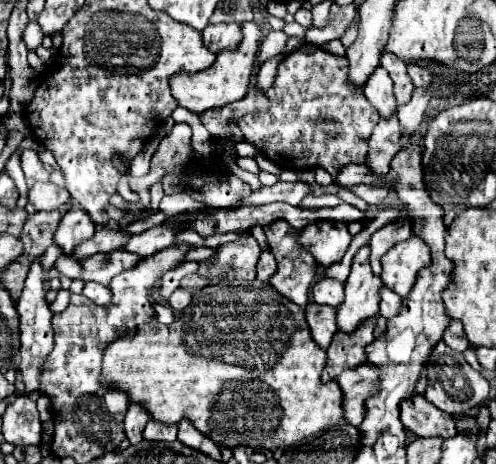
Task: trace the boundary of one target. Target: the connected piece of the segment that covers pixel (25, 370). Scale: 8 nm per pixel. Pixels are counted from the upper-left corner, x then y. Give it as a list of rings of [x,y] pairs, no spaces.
[[[34,259],[24,283],[24,291],[18,299],[18,313],[20,313],[20,331],[22,331],[22,347],[20,347],[20,371],[24,375],[24,385],[26,385],[26,393],[36,391],[38,389],[38,375],[40,375],[40,367],[44,357],[50,353],[50,349],[54,347],[54,333],[52,333],[52,311],[50,305],[44,299],[46,291],[44,291],[44,267],[40,259]]]

